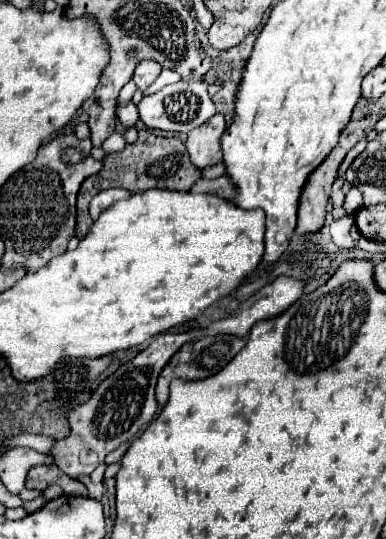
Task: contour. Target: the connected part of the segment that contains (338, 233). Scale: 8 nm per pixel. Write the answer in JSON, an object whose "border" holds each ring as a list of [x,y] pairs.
{"border":[[[347,216],[347,218],[341,218],[337,222],[331,224],[331,238],[333,242],[341,248],[341,250],[351,250],[357,246],[357,242],[349,236],[349,230],[353,226],[353,218]]]}

